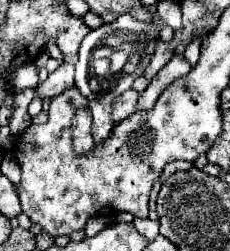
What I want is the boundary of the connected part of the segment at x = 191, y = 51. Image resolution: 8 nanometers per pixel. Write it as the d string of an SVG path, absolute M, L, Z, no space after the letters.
M210 32L205 34L205 36L203 36L203 38L195 39L191 44L186 46L184 56L189 61L189 63L191 64L192 67L195 67L199 60L200 44L201 44L202 40L205 39L209 34L210 34Z

